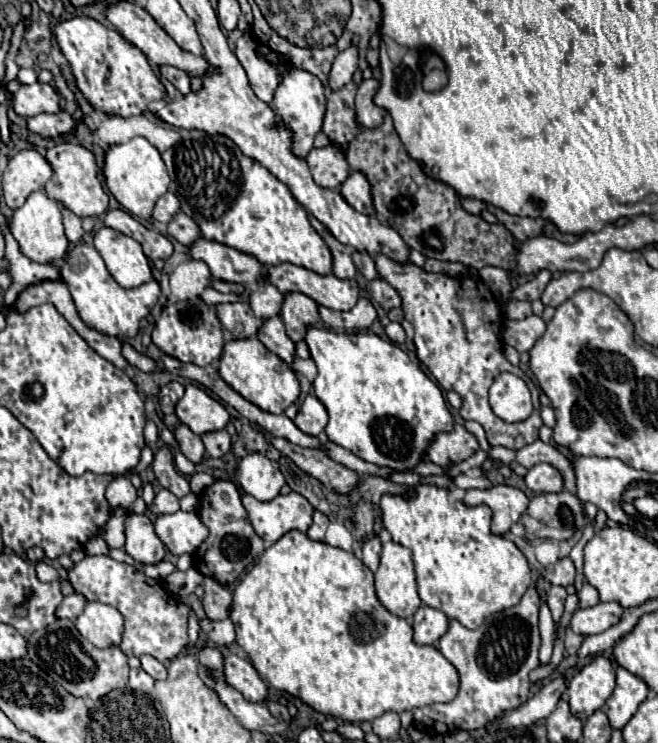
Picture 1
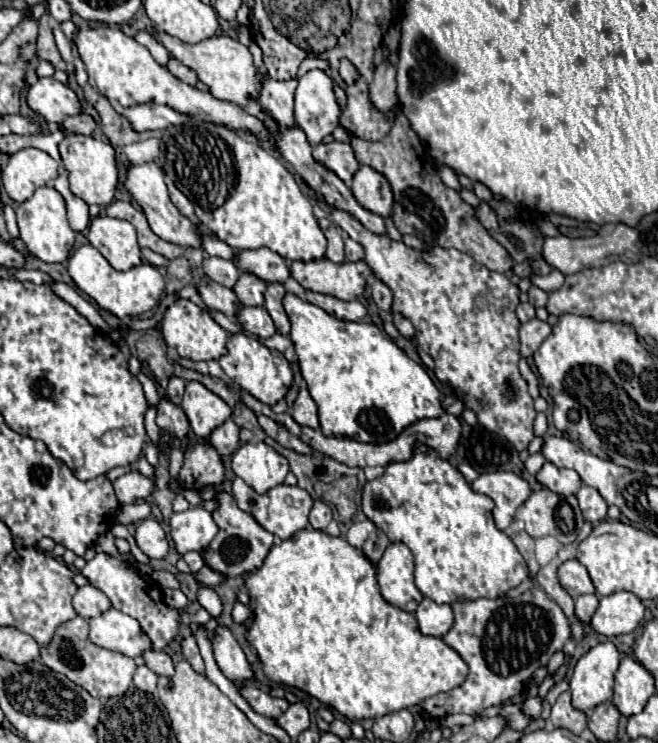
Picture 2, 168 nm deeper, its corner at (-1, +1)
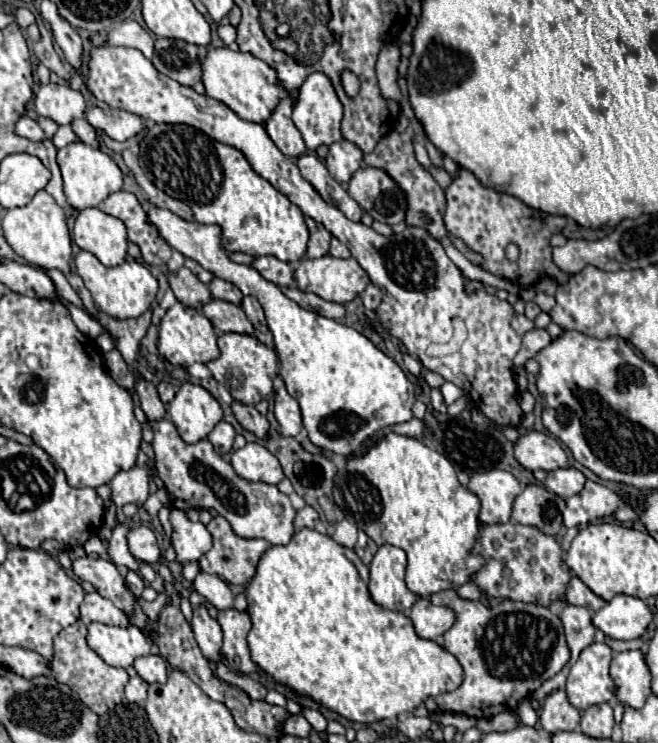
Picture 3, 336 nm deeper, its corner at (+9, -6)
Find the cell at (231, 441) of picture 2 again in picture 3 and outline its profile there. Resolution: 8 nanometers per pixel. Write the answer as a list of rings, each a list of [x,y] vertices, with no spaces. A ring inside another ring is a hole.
[[[220,421],[212,433],[208,435],[210,443],[214,445],[214,449],[220,453],[220,455],[226,455],[230,449],[232,449],[232,443],[234,443],[234,437],[236,437],[236,431],[230,423],[226,421]]]

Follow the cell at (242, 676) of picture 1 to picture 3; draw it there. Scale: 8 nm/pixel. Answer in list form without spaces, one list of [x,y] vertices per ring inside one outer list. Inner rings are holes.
[[[204,605],[194,607],[194,615],[192,615],[192,631],[196,635],[198,647],[204,653],[206,659],[210,659],[212,663],[220,661],[220,645],[222,645],[222,627],[216,619],[212,619],[208,615],[208,609]]]

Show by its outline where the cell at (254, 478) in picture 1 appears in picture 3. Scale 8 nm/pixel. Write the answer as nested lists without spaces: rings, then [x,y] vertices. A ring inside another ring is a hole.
[[[246,443],[242,449],[232,453],[230,459],[234,471],[248,481],[262,481],[276,485],[284,479],[280,461],[262,445]]]

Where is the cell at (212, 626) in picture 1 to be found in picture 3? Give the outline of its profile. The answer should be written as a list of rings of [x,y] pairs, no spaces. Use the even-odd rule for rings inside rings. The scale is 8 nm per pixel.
[[[200,573],[194,581],[194,587],[200,595],[204,595],[216,609],[230,609],[234,605],[234,595],[224,579],[218,575]]]

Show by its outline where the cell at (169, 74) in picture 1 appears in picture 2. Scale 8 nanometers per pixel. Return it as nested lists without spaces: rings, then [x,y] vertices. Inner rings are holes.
[[[170,58],[170,62],[168,62],[168,70],[170,70],[170,74],[174,74],[178,80],[182,80],[182,82],[186,82],[186,84],[190,84],[190,86],[196,86],[196,72],[194,70],[190,70],[190,68],[186,68],[186,66],[182,66],[178,60],[174,60],[174,58]]]

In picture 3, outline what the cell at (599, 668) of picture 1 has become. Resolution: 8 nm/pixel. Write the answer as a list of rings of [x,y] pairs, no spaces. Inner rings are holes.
[[[592,643],[580,653],[566,683],[568,699],[576,709],[584,711],[590,705],[598,705],[614,697],[616,685],[608,671],[610,661],[612,649],[606,643]]]

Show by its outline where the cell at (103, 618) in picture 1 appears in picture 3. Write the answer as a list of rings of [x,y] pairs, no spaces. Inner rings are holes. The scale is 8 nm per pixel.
[[[92,623],[88,627],[88,645],[112,667],[130,667],[136,657],[150,653],[150,643],[136,627],[114,627]]]

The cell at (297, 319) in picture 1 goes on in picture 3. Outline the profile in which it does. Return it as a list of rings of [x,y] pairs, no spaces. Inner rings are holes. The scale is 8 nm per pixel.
[[[250,295],[244,297],[240,307],[244,309],[248,321],[252,323],[252,327],[256,331],[260,331],[260,333],[266,333],[268,331],[268,325],[266,325],[266,319],[264,319],[264,311],[262,311],[262,307],[260,307],[260,303],[258,303],[256,297],[250,297]]]

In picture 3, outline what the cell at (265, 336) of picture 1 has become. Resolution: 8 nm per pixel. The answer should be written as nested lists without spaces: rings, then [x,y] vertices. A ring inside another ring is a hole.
[[[212,299],[200,311],[210,319],[214,329],[220,333],[230,333],[230,331],[232,333],[246,333],[246,335],[254,333],[254,327],[246,319],[240,305],[220,301],[220,299]]]

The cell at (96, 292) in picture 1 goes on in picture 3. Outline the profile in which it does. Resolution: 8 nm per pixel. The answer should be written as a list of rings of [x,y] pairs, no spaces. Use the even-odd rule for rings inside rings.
[[[80,251],[76,255],[76,273],[84,279],[84,285],[92,293],[94,303],[100,307],[100,311],[104,311],[106,315],[116,317],[116,319],[140,317],[142,313],[146,313],[150,309],[150,305],[158,293],[158,281],[154,279],[154,275],[142,263],[138,263],[134,259],[126,259],[124,263],[120,263],[116,267],[106,267],[92,253]]]

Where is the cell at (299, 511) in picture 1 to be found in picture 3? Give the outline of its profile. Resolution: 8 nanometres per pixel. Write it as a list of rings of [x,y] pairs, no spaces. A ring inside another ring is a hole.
[[[148,421],[148,427],[154,433],[152,449],[156,455],[156,471],[162,479],[172,507],[186,509],[214,509],[222,515],[238,537],[244,539],[266,539],[272,545],[286,545],[294,535],[294,517],[296,509],[292,507],[288,495],[280,493],[276,485],[268,483],[248,483],[236,475],[234,467],[222,459],[208,439],[198,441],[196,445],[184,443],[172,421]]]

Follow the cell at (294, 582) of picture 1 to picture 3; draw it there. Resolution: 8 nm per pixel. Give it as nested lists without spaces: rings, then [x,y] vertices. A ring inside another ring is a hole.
[[[300,529],[300,531],[294,533],[294,537],[290,539],[288,545],[274,545],[262,555],[262,559],[258,563],[258,571],[256,571],[254,579],[248,583],[248,589],[246,589],[248,613],[252,617],[252,629],[248,633],[248,647],[250,647],[252,661],[266,675],[270,675],[274,681],[294,689],[296,693],[302,693],[302,695],[314,699],[316,703],[320,703],[320,705],[336,711],[338,715],[342,715],[350,721],[356,721],[356,723],[374,723],[374,721],[382,721],[382,719],[394,719],[394,717],[404,715],[404,713],[412,713],[428,697],[440,695],[440,693],[446,693],[446,691],[454,691],[456,687],[460,687],[460,683],[464,679],[464,669],[458,663],[458,659],[450,651],[446,651],[442,645],[438,645],[436,641],[418,637],[412,621],[404,613],[388,611],[386,607],[376,605],[372,601],[368,584],[362,581],[360,575],[358,575],[358,569],[346,557],[344,550],[345,547],[338,545],[330,535],[322,535],[316,529]]]

